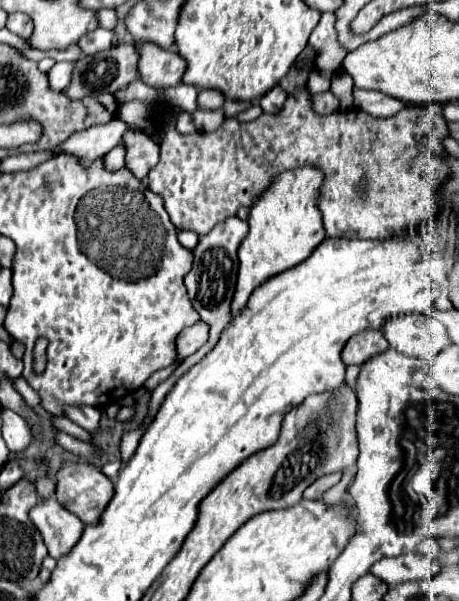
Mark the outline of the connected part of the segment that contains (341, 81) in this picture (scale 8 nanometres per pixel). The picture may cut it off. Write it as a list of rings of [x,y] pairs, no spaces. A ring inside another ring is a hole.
[[[337,69],[339,73],[335,73],[331,80],[331,91],[341,99],[341,109],[351,109],[353,105],[353,79],[349,73],[345,73],[345,69]]]

